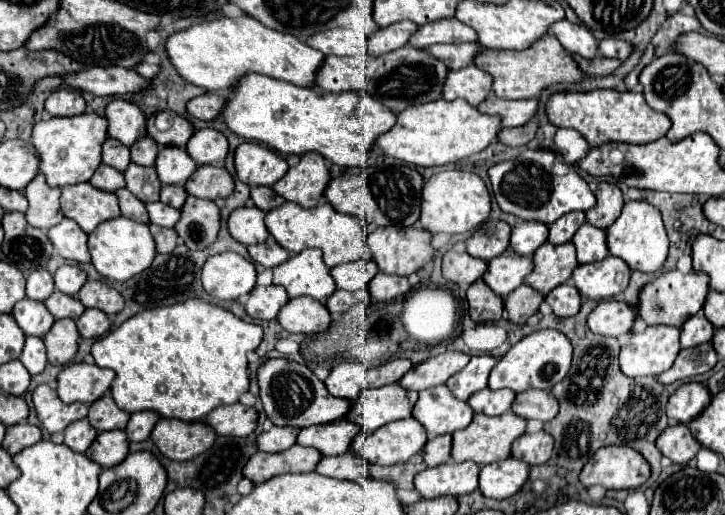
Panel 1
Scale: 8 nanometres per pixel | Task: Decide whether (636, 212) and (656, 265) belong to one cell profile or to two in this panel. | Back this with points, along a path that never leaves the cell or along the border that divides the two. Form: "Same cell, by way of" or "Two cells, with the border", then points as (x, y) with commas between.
Same cell, by way of (647, 237)

